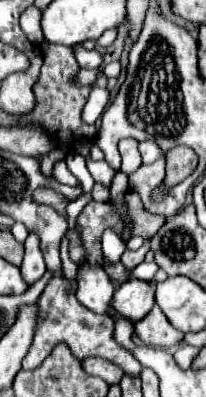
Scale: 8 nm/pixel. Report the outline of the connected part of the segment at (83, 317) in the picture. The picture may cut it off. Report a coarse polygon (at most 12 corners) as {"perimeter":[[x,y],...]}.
{"perimeter":[[51,278],[37,300],[37,326],[23,368],[37,368],[67,342],[79,360],[101,356],[141,374],[115,342],[115,322],[65,294]]}

